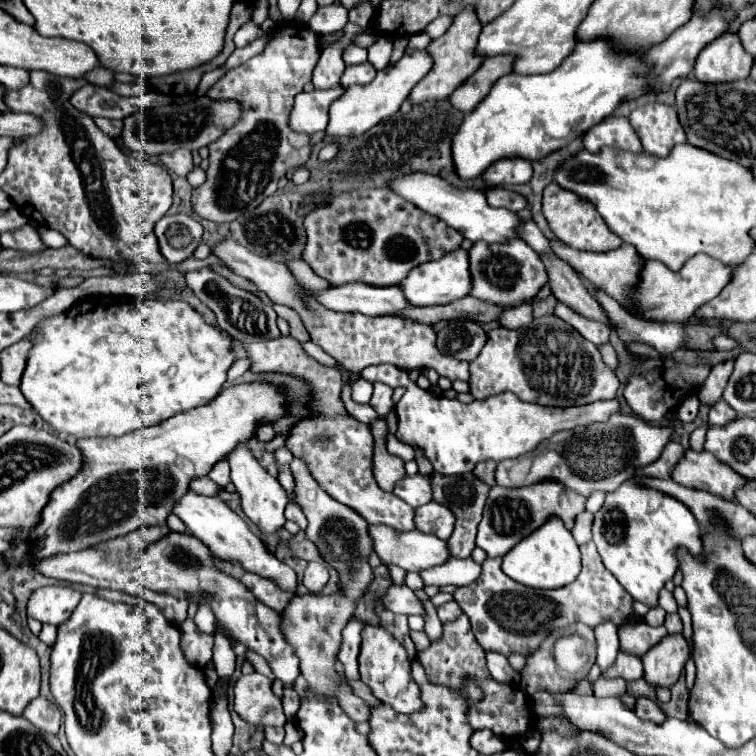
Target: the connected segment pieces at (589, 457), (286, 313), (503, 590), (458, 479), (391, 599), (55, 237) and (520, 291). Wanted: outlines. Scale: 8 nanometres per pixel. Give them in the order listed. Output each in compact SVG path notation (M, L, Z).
M614 412L606 422L590 424L588 428L556 432L532 452L500 462L496 470L496 482L500 486L518 488L552 480L586 498L596 490L614 492L620 484L634 478L636 468L652 464L652 460L660 456L664 444L670 442L672 432L672 422L668 426L652 426L634 414Z
M274 306L274 310L276 310L278 316L282 316L282 318L288 320L288 324L290 324L290 336L292 336L292 338L296 338L298 342L308 342L308 340L310 340L310 334L308 334L308 330L304 328L298 312L294 312L294 310L288 308L288 306Z
M592 542L580 546L582 572L576 582L558 590L534 590L508 578L500 568L500 558L486 558L482 574L468 586L456 588L456 602L472 624L472 632L484 650L494 650L504 656L512 652L534 652L536 644L546 638L554 628L564 628L574 622L594 628L600 622L614 622L616 626L628 620L640 620L632 612L632 596L624 592L620 582L604 568L600 554Z
M472 472L468 474L456 474L456 476L442 476L442 474L432 474L430 476L432 480L432 494L434 494L434 500L448 506L454 516L456 516L456 528L452 532L452 536L448 538L448 548L450 548L450 556L456 556L456 558L468 558L474 550L474 540L476 540L476 528L478 528L478 522L480 522L480 516L482 516L482 508L484 508L484 502L488 498L488 492L490 492L490 486L484 484L482 480L478 480Z
M392 584L386 594L380 598L380 602L384 604L386 610L394 612L394 614L420 614L422 616L422 606L420 606L420 600L414 596L414 592L400 584Z
M44 226L38 228L38 236L40 236L40 240L44 242L44 246L48 246L48 248L62 248L62 246L68 244L62 234L58 234L56 230L44 228Z
M508 240L508 244L474 242L468 250L472 272L472 296L500 308L516 308L532 302L540 288L546 284L546 270L538 254L522 240Z

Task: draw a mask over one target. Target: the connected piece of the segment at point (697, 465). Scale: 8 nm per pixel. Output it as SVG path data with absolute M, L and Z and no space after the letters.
M690 448L684 452L684 458L676 462L670 478L682 486L706 490L724 500L734 500L734 492L746 482L710 452L692 452Z

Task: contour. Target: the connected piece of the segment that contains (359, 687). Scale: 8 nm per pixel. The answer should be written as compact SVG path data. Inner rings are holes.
M349 680L349 683L353 688L354 694L362 698L370 708L375 708L381 703L373 696L370 688L361 680Z

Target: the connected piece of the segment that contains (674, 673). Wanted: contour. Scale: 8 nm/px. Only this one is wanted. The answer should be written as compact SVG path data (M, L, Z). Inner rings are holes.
M666 636L660 644L652 646L644 656L642 656L642 666L644 666L644 680L658 688L672 688L680 672L688 660L688 642L684 636Z

